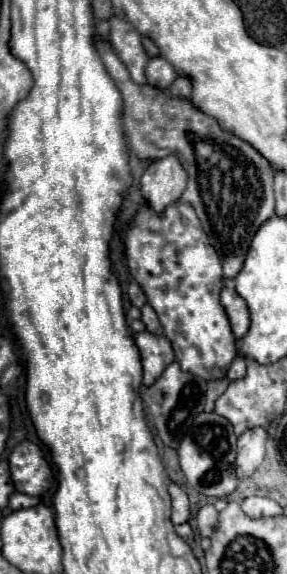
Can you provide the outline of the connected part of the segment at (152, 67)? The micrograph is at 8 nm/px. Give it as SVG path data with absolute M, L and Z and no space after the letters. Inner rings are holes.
M156 56L156 58L150 58L150 62L146 66L146 78L148 78L150 86L156 86L156 88L164 90L176 80L176 72L170 66L170 62Z

